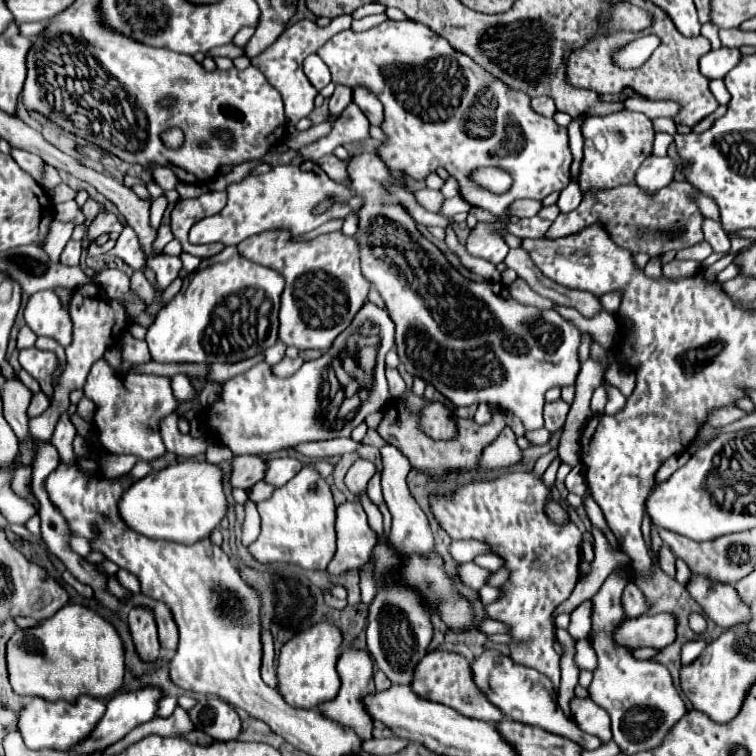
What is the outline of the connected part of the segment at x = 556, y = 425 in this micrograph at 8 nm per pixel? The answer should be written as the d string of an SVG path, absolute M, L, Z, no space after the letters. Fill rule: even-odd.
M559 399L559 401L553 401L553 403L545 403L545 429L547 431L559 431L565 423L565 417L569 413L569 405Z

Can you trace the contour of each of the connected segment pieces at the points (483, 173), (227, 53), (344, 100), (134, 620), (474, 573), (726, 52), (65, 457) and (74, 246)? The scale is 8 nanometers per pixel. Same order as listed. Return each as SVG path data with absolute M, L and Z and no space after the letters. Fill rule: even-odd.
M493 167L479 169L473 177L481 187L493 193L505 193L511 187L511 177L501 169L493 169Z
M229 43L227 47L215 47L213 51L209 51L207 55L213 57L213 55L223 55L223 57L229 57L229 59L235 59L235 57L241 57L245 51L245 47L237 47L233 43Z
M337 85L335 93L329 99L329 111L331 111L331 115L339 115L347 107L347 103L351 103L351 95L353 93L351 93L351 89L347 85Z
M133 607L133 609L129 609L127 623L131 629L131 637L133 637L139 659L145 663L157 661L161 645L159 645L159 637L157 637L157 623L155 623L151 611Z
M461 563L457 567L457 573L459 573L461 583L467 585L467 587L471 587L471 589L475 589L475 591L479 591L485 585L485 579L489 575L487 569L477 567L475 563Z
M713 49L707 55L701 57L701 73L707 79L723 79L741 59L741 51L739 49Z
M63 413L55 425L55 433L53 433L53 445L59 451L59 457L63 463L71 463L75 461L75 453L73 453L73 437L75 437L75 427L69 421L69 415Z
M69 239L61 253L61 263L63 265L79 265L79 257L81 257L81 241Z

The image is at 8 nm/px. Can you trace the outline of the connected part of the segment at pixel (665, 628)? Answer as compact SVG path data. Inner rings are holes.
M673 613L641 615L627 619L615 633L615 639L631 649L657 647L663 649L677 637L677 617Z

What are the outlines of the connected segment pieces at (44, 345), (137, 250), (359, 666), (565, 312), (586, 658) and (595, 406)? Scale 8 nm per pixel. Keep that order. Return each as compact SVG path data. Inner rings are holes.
M39 337L37 343L35 343L37 349L47 349L47 351L53 351L57 355L57 371L53 373L53 385L59 381L59 375L65 367L65 349L55 341L55 339L49 339L49 337Z
M125 225L125 229L121 231L121 235L119 235L119 239L117 239L117 243L115 243L115 247L109 251L111 255L115 255L115 257L119 257L119 259L123 259L127 265L131 265L135 271L145 271L145 253L141 251L141 245L139 245L139 239L137 239L137 235L135 235L135 231L129 227L129 225Z
M347 649L341 653L337 671L341 675L341 689L333 701L321 703L317 709L325 715L331 717L331 721L353 729L361 739L371 739L373 737L373 719L367 715L367 709L363 707L363 697L375 693L375 683L373 683L373 661L367 651L359 649Z
M555 307L555 311L559 311L567 321L575 323L583 333L593 335L596 333L596 342L605 349L610 349L616 341L619 333L619 326L613 314L602 311L596 315L596 319L585 318L579 315L577 309L571 307Z
M587 639L577 643L577 653L575 653L575 661L579 665L579 669L595 669L595 651L591 649L591 643Z
M601 385L601 387L597 387L595 393L593 393L593 399L591 399L591 411L593 411L595 415L601 415L603 409L605 409L605 405L607 405L607 391L605 391L605 387Z

